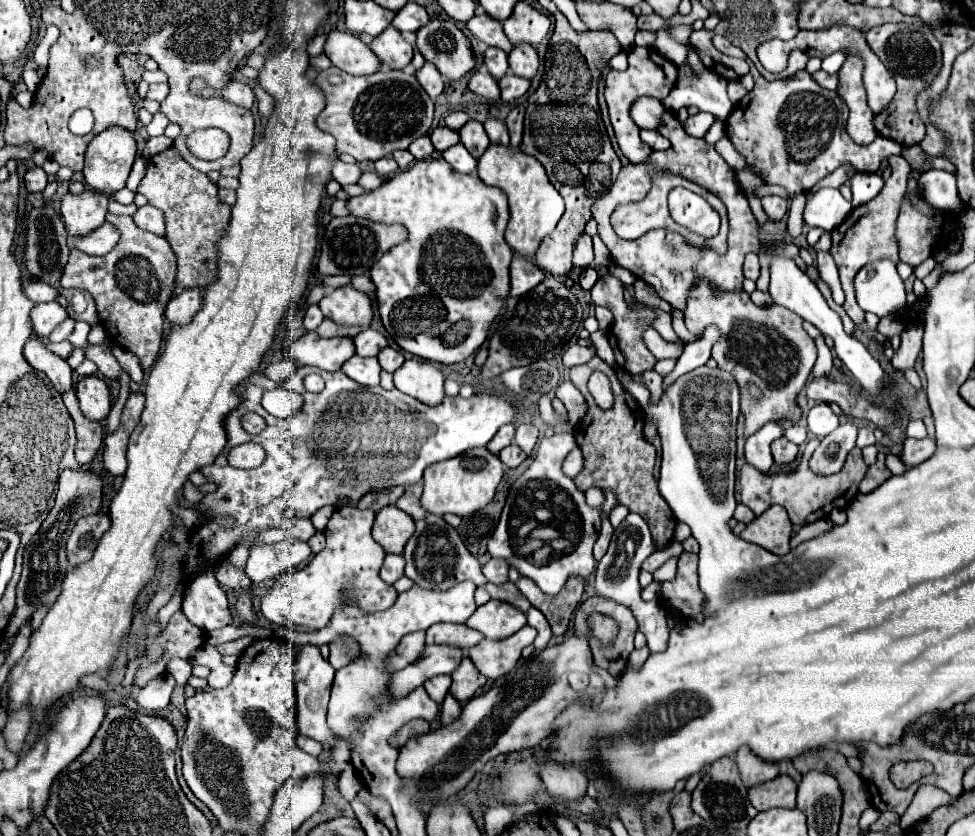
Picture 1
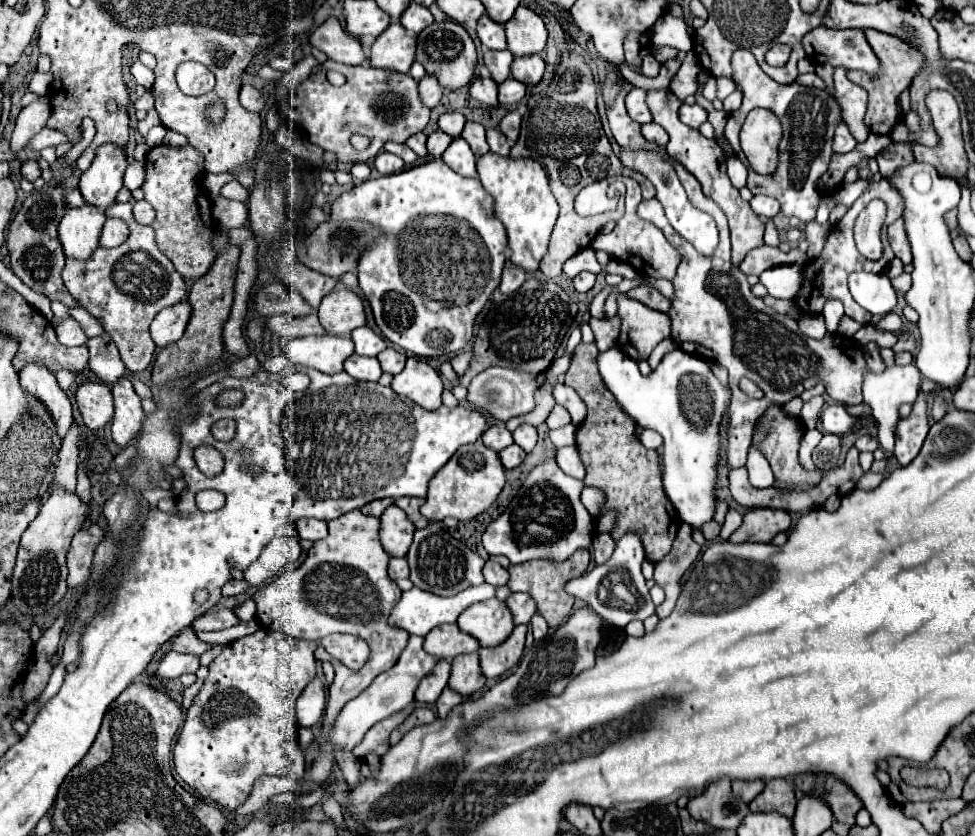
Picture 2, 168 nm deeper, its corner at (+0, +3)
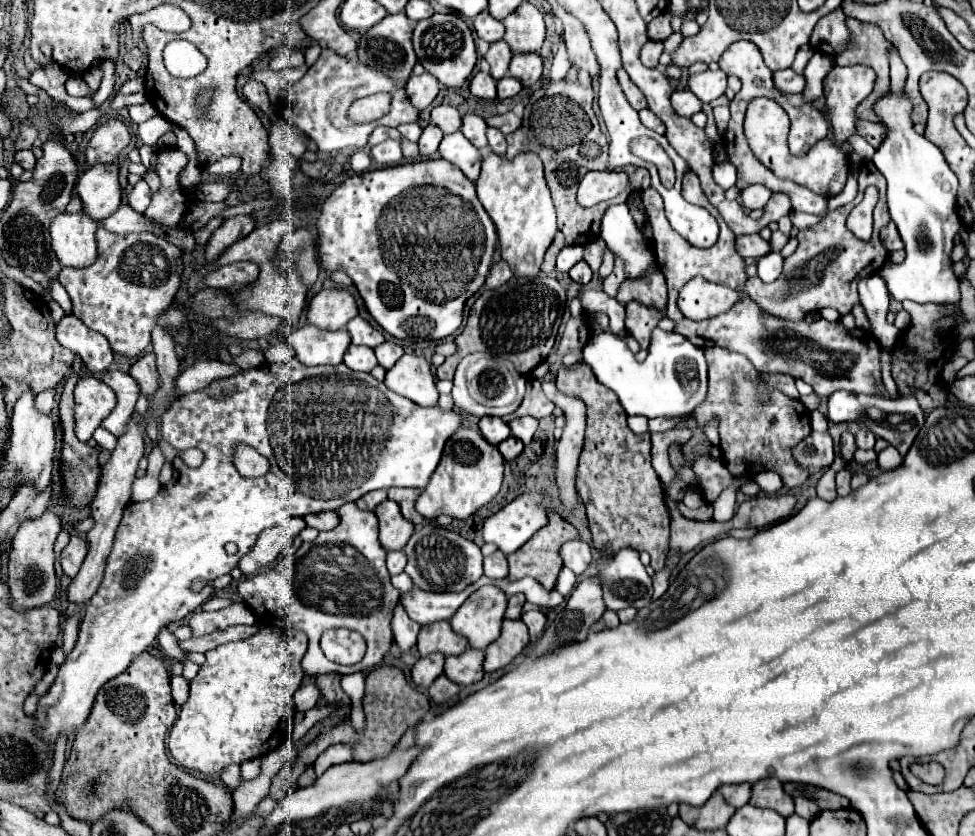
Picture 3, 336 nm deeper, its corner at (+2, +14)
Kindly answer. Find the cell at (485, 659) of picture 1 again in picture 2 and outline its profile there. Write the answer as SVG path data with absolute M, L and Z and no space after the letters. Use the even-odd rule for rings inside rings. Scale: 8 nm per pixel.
M517 625L507 641L495 647L481 647L479 649L479 663L485 677L499 677L507 669L515 667L523 655L527 625Z

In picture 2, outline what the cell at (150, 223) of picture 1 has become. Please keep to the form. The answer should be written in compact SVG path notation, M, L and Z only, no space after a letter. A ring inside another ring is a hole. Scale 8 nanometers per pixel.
M137 201L133 205L133 215L135 215L135 221L141 225L151 225L155 221L155 209L147 201Z

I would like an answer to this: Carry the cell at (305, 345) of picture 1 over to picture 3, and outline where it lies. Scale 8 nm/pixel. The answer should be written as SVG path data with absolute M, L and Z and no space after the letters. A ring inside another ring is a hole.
M301 326L293 330L287 338L293 354L305 366L319 364L341 364L343 354L351 344L351 336L347 330L329 332L317 330L317 326Z

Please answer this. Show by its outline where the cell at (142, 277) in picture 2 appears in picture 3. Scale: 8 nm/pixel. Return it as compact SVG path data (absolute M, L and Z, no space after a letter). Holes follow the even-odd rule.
M97 228L97 250L99 256L93 266L89 266L87 270L63 268L59 274L59 282L63 284L63 288L71 298L73 314L85 326L107 336L115 352L123 356L139 356L151 344L151 330L155 326L157 316L173 302L173 296L181 284L181 274L183 274L181 250L171 242L165 242L165 238L159 238L149 232L121 236L121 234L111 234L105 228Z

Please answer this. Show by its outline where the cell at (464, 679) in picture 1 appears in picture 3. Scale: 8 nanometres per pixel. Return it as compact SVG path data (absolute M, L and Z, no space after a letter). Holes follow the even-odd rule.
M465 650L465 654L459 656L447 656L445 658L445 676L459 684L459 686L469 686L475 684L483 678L483 658L485 654L481 650Z

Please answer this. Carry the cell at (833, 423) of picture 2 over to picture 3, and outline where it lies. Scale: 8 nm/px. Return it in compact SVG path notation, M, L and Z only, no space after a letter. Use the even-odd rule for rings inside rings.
M839 390L829 396L829 412L827 418L831 422L857 422L859 426L871 430L875 436L887 440L891 446L895 446L903 456L911 448L915 436L919 434L925 416L923 410L913 396L901 396L901 398L883 398L883 396L867 396L867 394L851 394L845 390Z

